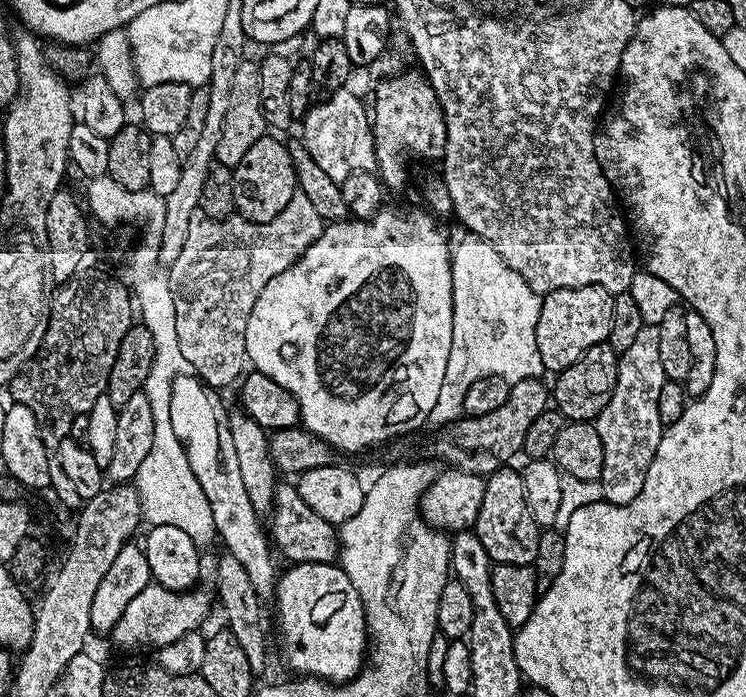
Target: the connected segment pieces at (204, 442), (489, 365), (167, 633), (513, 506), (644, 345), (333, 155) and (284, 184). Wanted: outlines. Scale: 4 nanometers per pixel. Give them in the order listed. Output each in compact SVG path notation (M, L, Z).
M181 374L173 382L172 398L170 400L170 421L174 428L174 434L184 444L186 456L189 459L190 469L194 472L195 478L202 486L206 499L210 504L210 511L213 515L213 526L218 540L225 544L227 555L238 558L242 562L242 570L254 582L254 590L260 595L261 601L268 602L275 597L276 585L278 583L278 571L276 564L272 561L274 548L270 543L269 533L260 525L261 513L250 506L250 497L246 495L246 485L242 482L242 473L238 466L238 453L234 451L234 438L230 438L230 426L228 425L229 409L224 408L224 400L217 389L205 384L195 374Z
M470 231L463 235L450 252L452 341L446 378L442 378L442 392L438 394L434 413L435 419L443 422L457 419L456 408L458 412L458 405L475 380L500 376L515 382L539 377L545 371L536 341L541 293L534 291L490 242Z
M155 582L148 584L146 589L126 606L125 613L118 618L110 634L110 640L120 648L155 649L170 642L178 642L182 634L197 631L201 627L200 623L209 616L212 604L214 608L213 593L209 589L208 591L198 589L176 592Z
M512 466L491 473L484 485L484 497L480 513L474 525L474 533L485 547L486 554L496 564L527 564L532 566L539 554L539 538L542 528L536 523L526 502L524 478Z
M646 326L638 330L638 338L634 338L631 346L626 346L624 352L619 353L620 365L618 378L614 386L614 394L610 402L598 414L594 421L598 430L598 438L602 438L602 474L598 481L599 487L604 487L603 499L609 504L628 504L642 490L646 482L646 474L650 462L654 462L654 454L658 450L658 442L664 434L665 425L658 418L658 394L662 394L665 382L662 370L662 358L658 354L658 327Z
M337 91L333 100L313 103L302 120L304 149L319 169L326 170L326 174L338 182L352 172L371 172L376 168L376 144L372 141L369 113L364 113L359 98L348 91Z
M266 134L250 146L238 166L233 169L234 204L237 215L255 224L272 221L289 205L296 186L296 171L290 158L287 143Z

